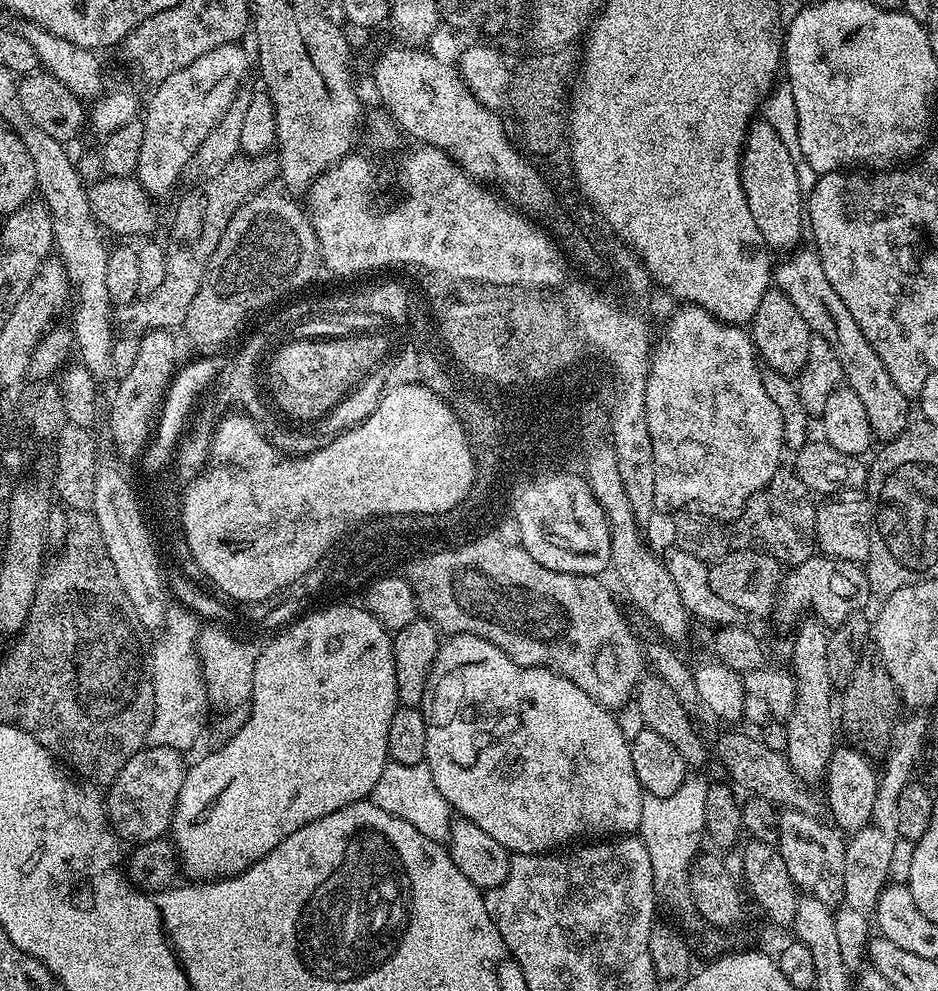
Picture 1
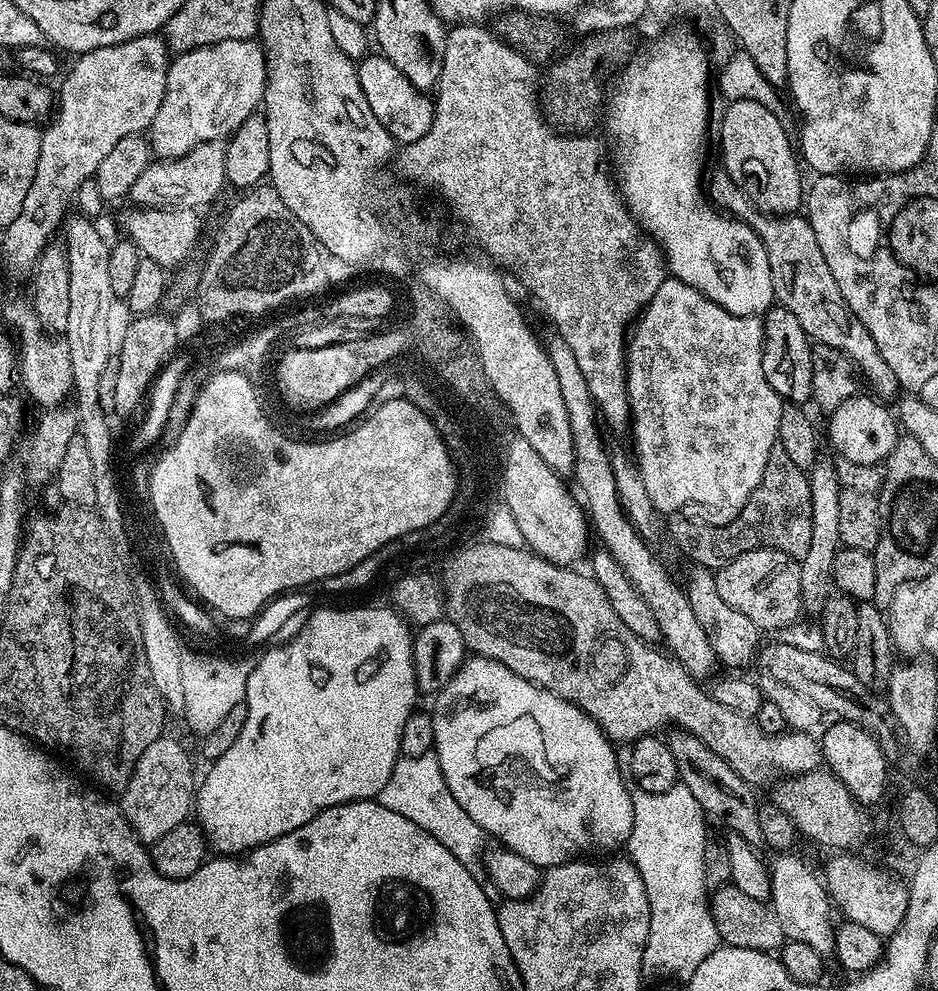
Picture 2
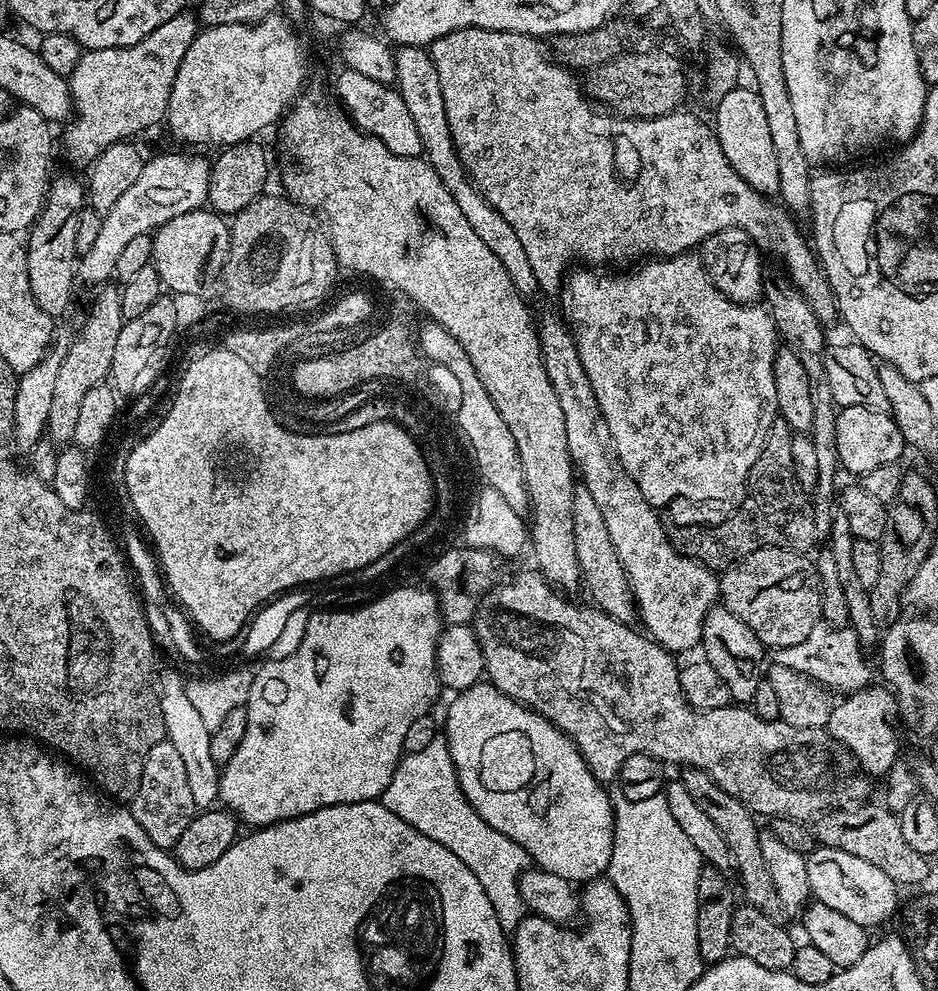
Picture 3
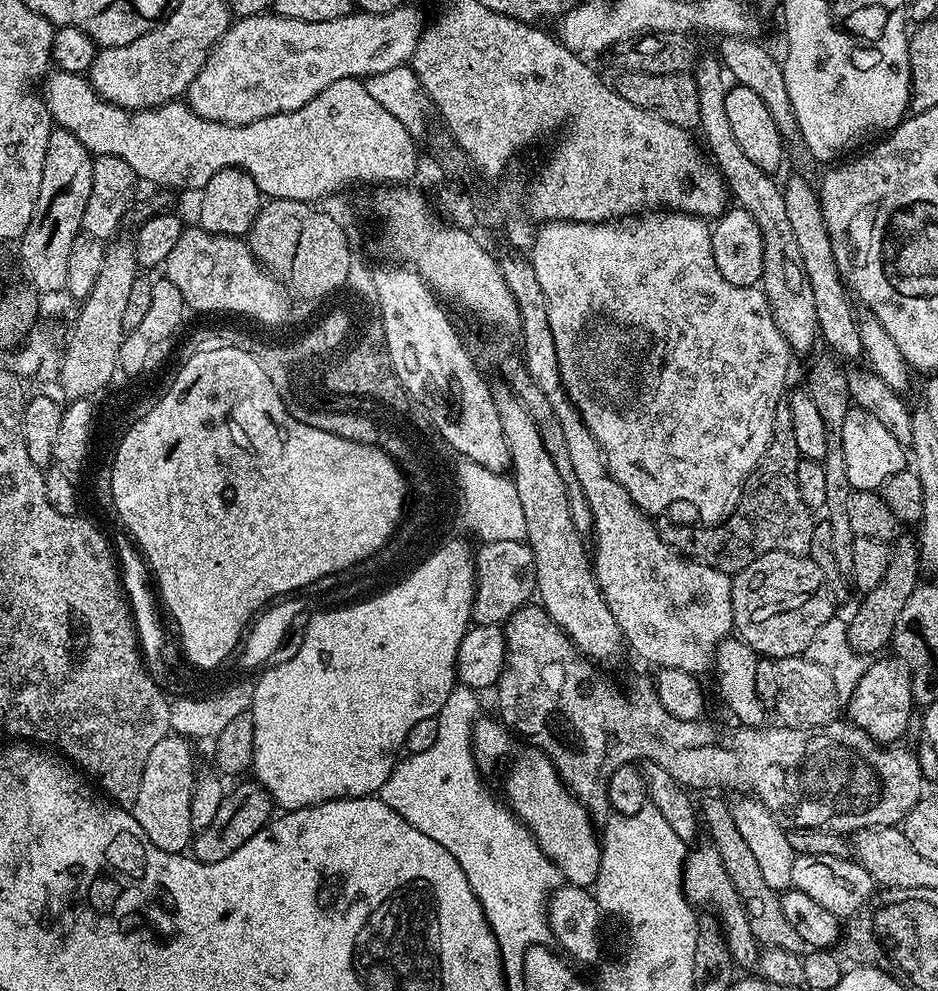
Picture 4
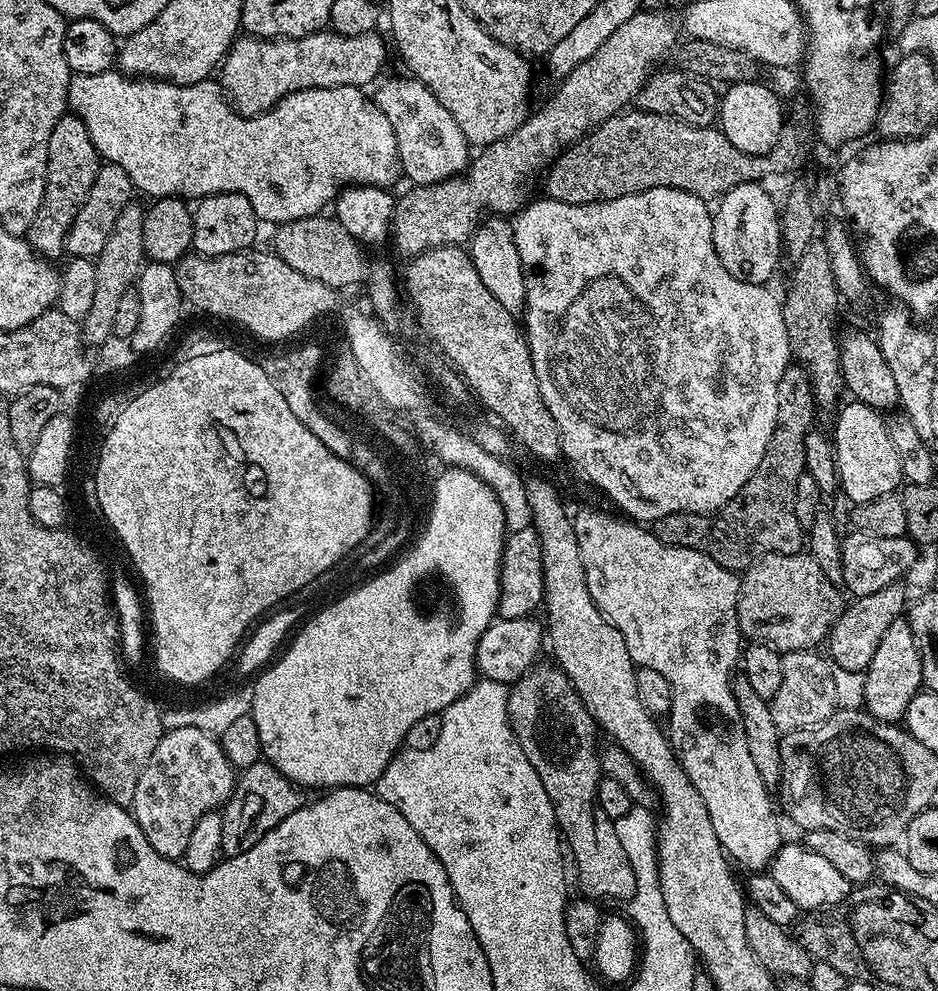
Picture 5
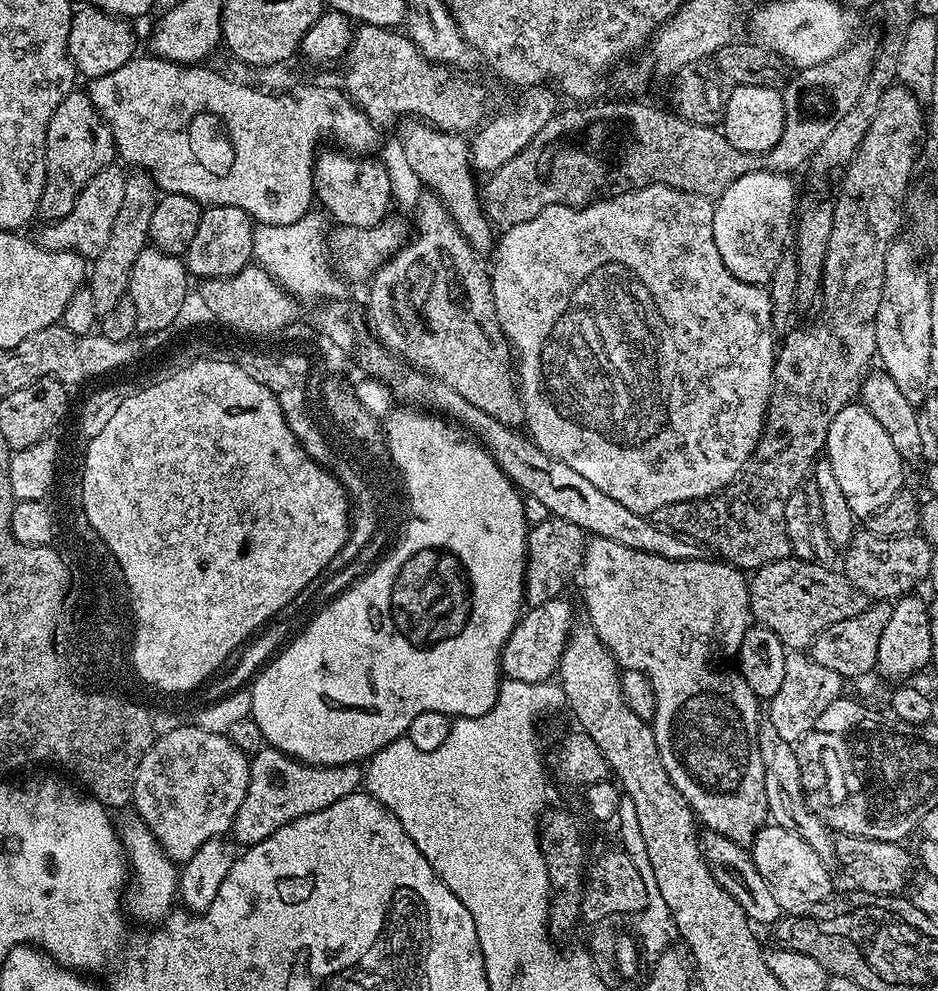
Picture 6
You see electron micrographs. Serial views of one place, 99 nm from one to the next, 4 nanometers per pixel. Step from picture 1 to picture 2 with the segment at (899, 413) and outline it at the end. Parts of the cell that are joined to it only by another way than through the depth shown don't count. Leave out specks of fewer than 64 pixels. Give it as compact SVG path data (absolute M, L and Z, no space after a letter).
M717 170L709 184L707 181L706 192L717 209L735 216L744 224L749 224L754 234L758 234L770 262L770 282L775 303L790 310L790 314L798 318L809 340L816 344L834 346L834 350L842 350L842 354L846 354L846 358L854 362L863 383L872 387L869 388L871 395L877 400L895 401L901 391L898 378L894 378L894 370L890 370L886 358L882 358L878 342L870 338L870 330L866 330L866 326L858 322L854 310L846 306L846 298L842 298L842 290L838 290L838 282L834 282L830 266L826 266L822 246L818 246L818 237L815 236L814 226L810 226L807 215L769 216L767 212L760 212L754 202L750 202L747 194L723 170Z

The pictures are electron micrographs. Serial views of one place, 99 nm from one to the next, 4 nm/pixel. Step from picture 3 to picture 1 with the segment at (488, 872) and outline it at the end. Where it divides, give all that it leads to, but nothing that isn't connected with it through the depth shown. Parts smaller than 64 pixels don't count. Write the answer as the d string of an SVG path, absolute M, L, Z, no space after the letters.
M389 762L374 785L370 799L374 806L378 806L378 810L386 810L386 814L394 814L394 818L410 822L418 834L426 834L426 838L441 842L449 839L454 813L446 798L442 798L438 786L434 786L434 777L430 775L427 764L402 766Z

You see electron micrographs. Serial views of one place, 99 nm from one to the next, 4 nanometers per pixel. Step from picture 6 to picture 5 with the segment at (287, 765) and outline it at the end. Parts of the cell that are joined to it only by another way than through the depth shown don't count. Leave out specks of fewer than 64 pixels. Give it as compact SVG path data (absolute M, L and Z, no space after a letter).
M261 758L256 764L243 769L236 777L236 785L232 788L228 801L222 805L222 846L221 853L225 857L242 854L258 842L282 818L290 818L294 810L302 806L301 789L293 784L267 760Z

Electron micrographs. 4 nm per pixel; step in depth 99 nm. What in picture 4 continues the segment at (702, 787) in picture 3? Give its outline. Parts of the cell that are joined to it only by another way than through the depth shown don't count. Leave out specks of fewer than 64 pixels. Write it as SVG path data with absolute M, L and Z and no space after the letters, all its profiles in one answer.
M708 794L704 800L704 812L702 808L702 824L712 837L710 843L718 850L722 858L722 866L726 866L726 874L730 874L730 882L734 882L734 890L738 890L738 898L746 910L746 922L750 922L750 930L754 934L757 945L764 948L778 948L781 952L794 952L797 954L805 951L806 945L790 922L786 922L786 914L782 914L780 897L770 886L766 886L762 878L762 870L758 867L758 861L754 858L754 850L742 842L742 834L732 821L731 811L719 800L719 795Z

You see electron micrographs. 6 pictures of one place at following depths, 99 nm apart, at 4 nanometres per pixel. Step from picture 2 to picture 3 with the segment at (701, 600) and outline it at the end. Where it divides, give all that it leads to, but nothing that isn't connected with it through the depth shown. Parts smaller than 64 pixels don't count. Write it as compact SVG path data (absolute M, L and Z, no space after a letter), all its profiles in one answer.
M723 606L710 609L704 619L702 634L700 635L699 647L704 648L703 659L708 661L714 670L718 670L718 678L726 682L726 688L730 690L733 701L740 706L751 705L755 691L762 681L762 668L760 663L764 660L766 649L764 643L738 618L738 614L730 614L730 610Z

